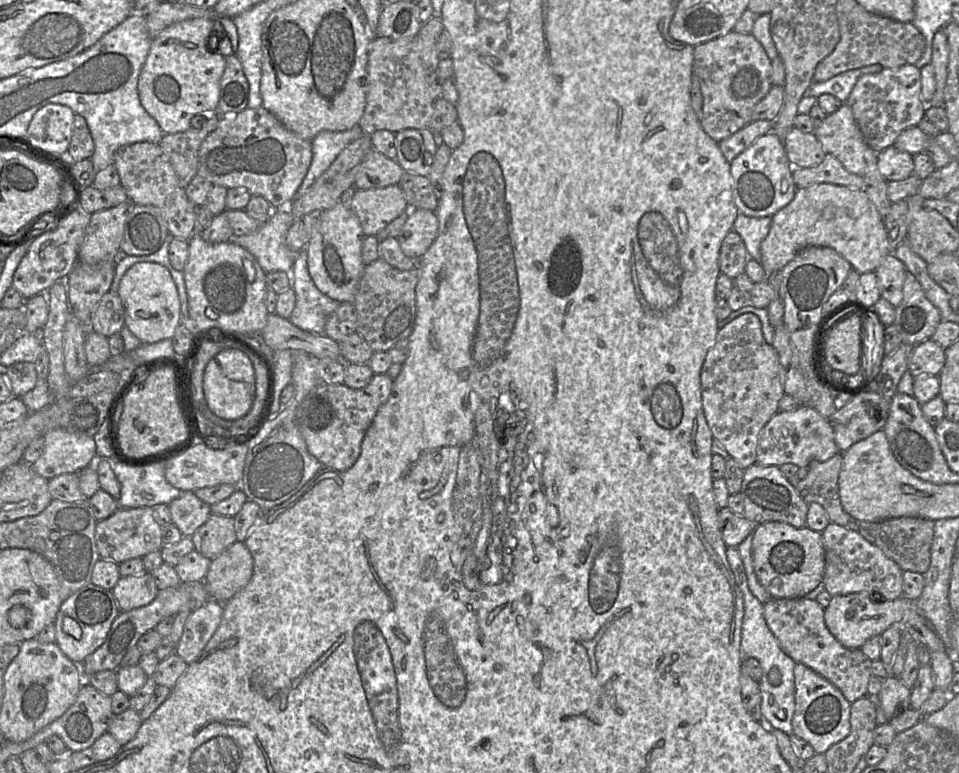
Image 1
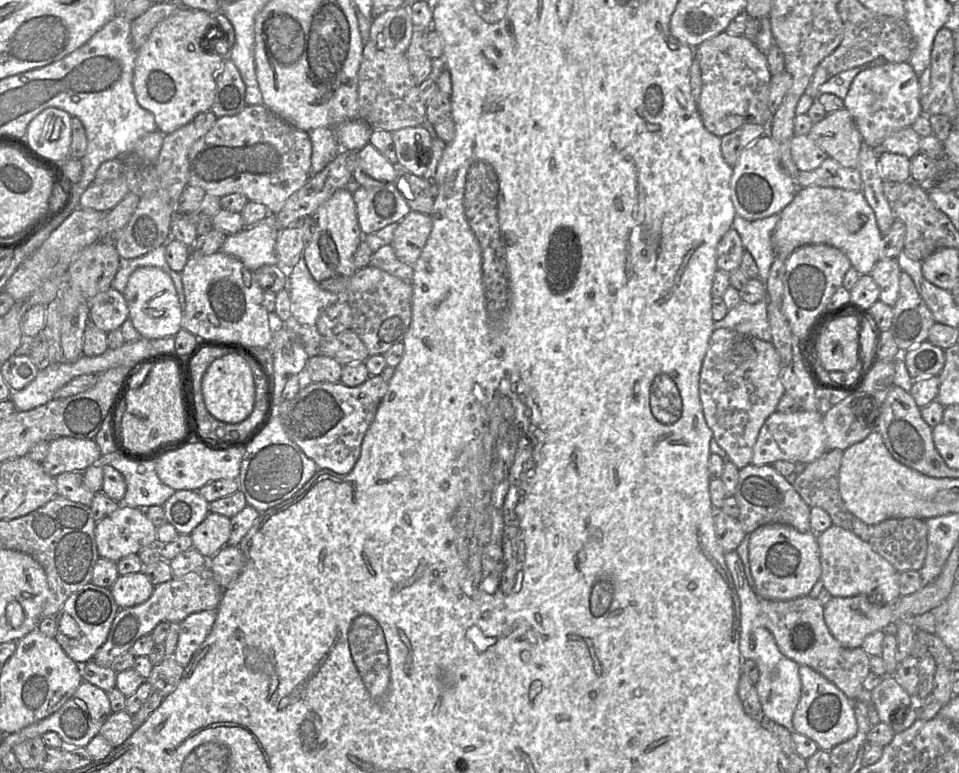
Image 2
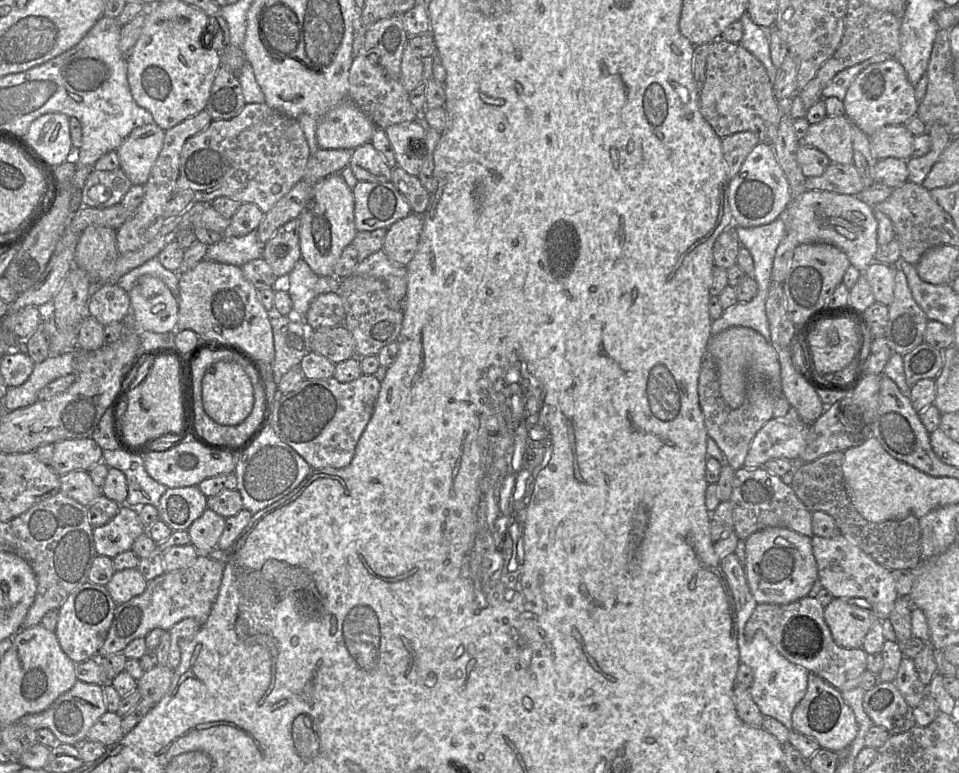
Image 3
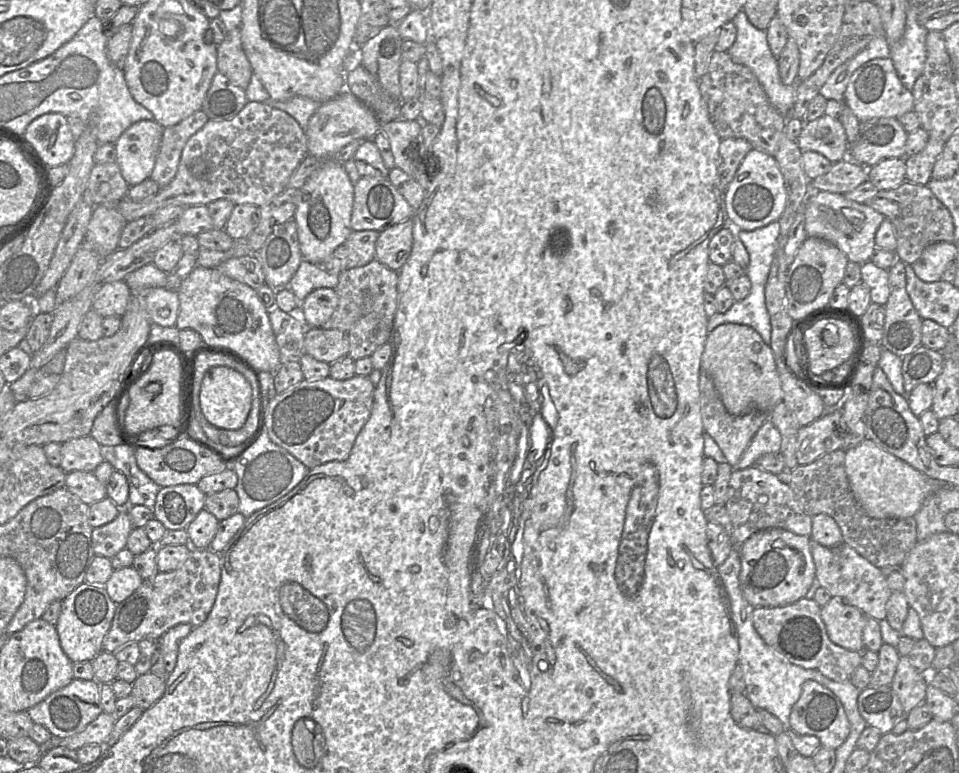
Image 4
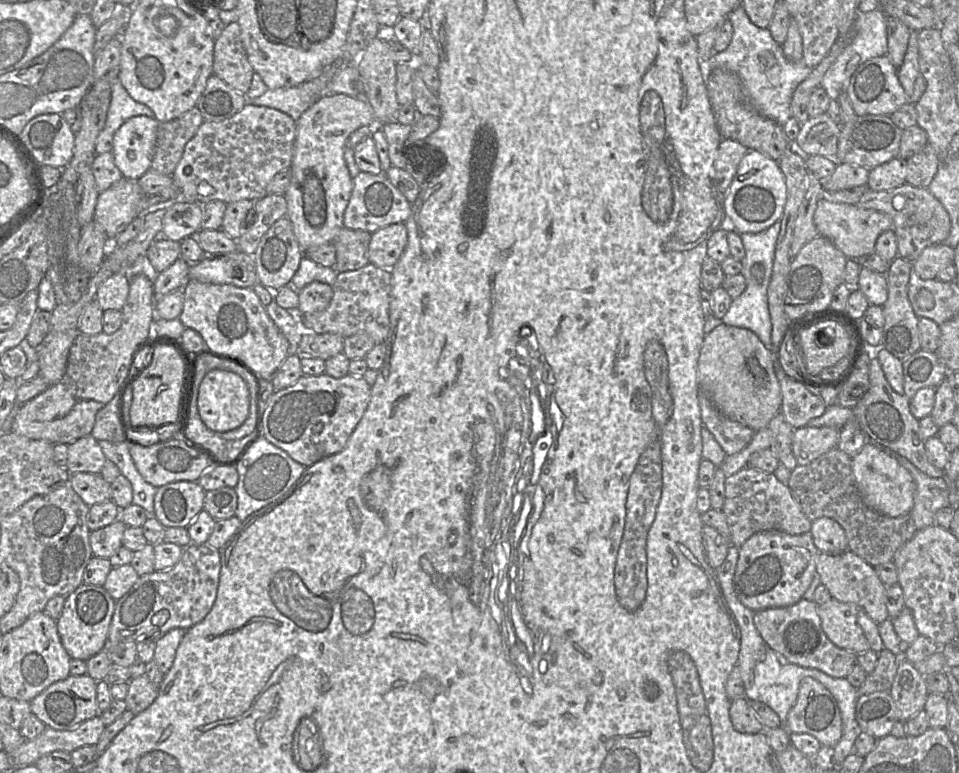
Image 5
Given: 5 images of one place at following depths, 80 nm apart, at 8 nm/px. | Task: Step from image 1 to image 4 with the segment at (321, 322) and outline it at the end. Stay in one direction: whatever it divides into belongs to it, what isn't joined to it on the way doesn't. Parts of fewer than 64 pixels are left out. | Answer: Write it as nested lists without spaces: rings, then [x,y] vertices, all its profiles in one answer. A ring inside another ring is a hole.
[[[302,259],[297,271],[288,283],[288,288],[296,297],[296,307],[302,307],[306,296],[317,288],[335,288],[338,275],[331,274],[320,265]]]

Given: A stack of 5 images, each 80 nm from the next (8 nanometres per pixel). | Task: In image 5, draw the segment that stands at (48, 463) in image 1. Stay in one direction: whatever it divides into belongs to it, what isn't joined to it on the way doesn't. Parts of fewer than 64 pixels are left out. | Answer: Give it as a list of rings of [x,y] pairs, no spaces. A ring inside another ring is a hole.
[[[91,435],[68,444],[66,469],[70,474],[78,472],[99,474],[105,461],[106,457],[98,441]]]

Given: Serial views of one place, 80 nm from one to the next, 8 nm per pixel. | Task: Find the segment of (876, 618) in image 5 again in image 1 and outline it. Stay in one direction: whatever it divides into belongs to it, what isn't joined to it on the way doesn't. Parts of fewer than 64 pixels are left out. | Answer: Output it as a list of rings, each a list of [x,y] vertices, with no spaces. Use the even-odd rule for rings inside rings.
[[[829,523],[822,533],[825,550],[823,583],[832,596],[867,592],[876,602],[895,600],[902,596],[902,569],[878,547],[859,533],[835,523]]]

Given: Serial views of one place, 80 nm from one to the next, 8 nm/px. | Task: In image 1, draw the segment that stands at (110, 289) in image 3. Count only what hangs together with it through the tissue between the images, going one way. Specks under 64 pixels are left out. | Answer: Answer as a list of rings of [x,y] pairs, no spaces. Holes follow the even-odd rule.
[[[109,290],[94,309],[92,330],[108,338],[119,333],[123,326],[124,306],[118,293]]]

